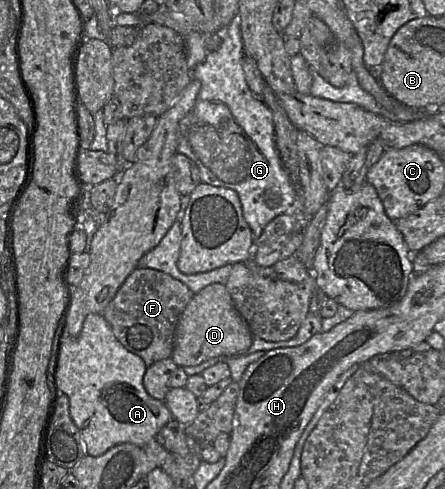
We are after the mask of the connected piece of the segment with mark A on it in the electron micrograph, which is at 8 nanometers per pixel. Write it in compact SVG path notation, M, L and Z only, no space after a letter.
M88 314L78 337L72 337L63 330L58 349L55 381L58 392L69 398L70 416L79 430L86 455L99 457L110 448L122 443L144 446L156 437L162 427L173 420L164 401L156 400L146 392L143 385L146 369L144 361L126 350L117 340L102 314Z

